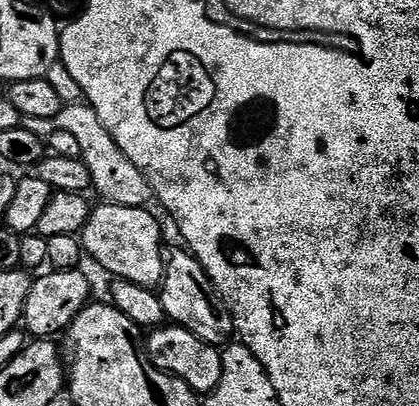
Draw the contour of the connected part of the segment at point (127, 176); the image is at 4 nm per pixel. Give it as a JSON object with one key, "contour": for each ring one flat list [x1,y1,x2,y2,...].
{"contour":[[69,103,55,118,22,118,21,125,27,132,42,139,48,139,52,133,59,130,72,134,81,148,81,159,90,169,92,188,96,193,98,191,106,202,120,204,123,207,144,207,152,200,152,189,143,174,132,162,129,162,127,155,116,145,115,139,105,129,90,104]]}

